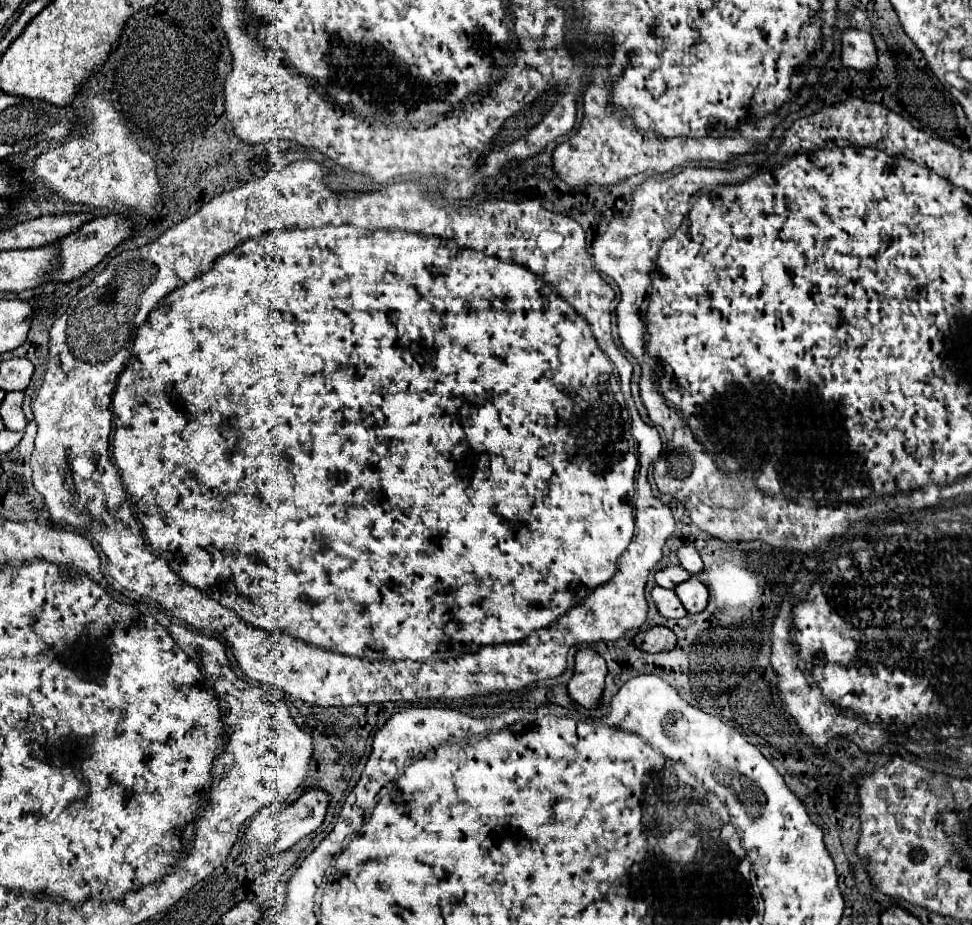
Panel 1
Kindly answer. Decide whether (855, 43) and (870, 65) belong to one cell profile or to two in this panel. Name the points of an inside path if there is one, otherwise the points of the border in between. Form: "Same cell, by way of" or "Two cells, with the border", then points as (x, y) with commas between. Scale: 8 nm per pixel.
Same cell, by way of (870, 50)

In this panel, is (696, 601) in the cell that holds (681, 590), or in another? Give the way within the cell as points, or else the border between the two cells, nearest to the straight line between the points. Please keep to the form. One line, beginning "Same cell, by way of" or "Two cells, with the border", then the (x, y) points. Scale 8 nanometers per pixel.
Same cell, by way of (700, 591)

